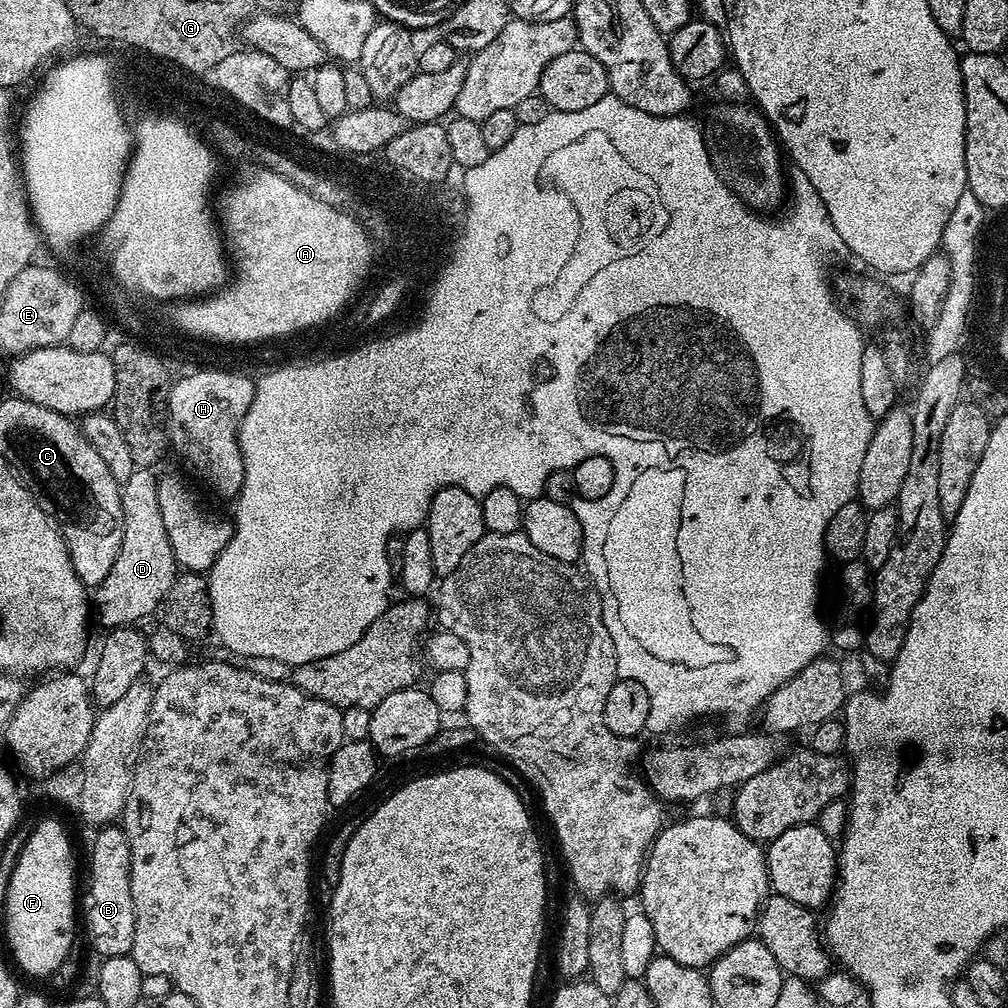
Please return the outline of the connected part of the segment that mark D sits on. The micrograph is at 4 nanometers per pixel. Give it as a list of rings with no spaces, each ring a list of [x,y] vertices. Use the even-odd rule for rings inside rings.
[[[137,466],[134,474],[121,487],[120,501],[122,502],[122,514],[124,515],[124,533],[122,534],[122,546],[118,550],[118,558],[114,558],[114,566],[110,566],[110,574],[97,588],[94,589],[94,612],[100,615],[100,620],[105,624],[105,629],[136,626],[144,620],[152,611],[163,605],[170,586],[176,581],[178,565],[170,538],[166,534],[166,522],[162,522],[162,510],[158,507],[158,479],[157,473],[151,467]]]

